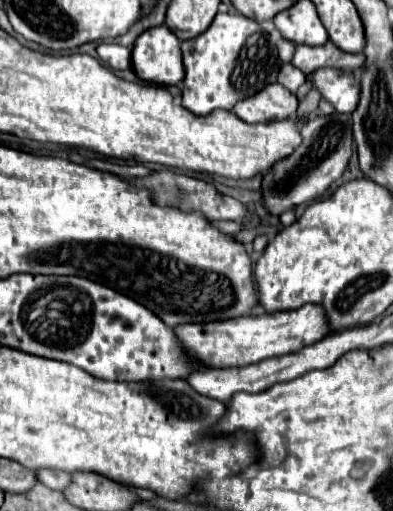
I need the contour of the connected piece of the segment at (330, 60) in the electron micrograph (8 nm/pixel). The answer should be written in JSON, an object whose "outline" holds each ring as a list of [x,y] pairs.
{"outline":[[[331,41],[319,47],[297,45],[291,63],[301,69],[305,75],[313,73],[315,69],[333,67],[333,69],[359,69],[365,63],[365,53],[347,53],[335,47]]]}

